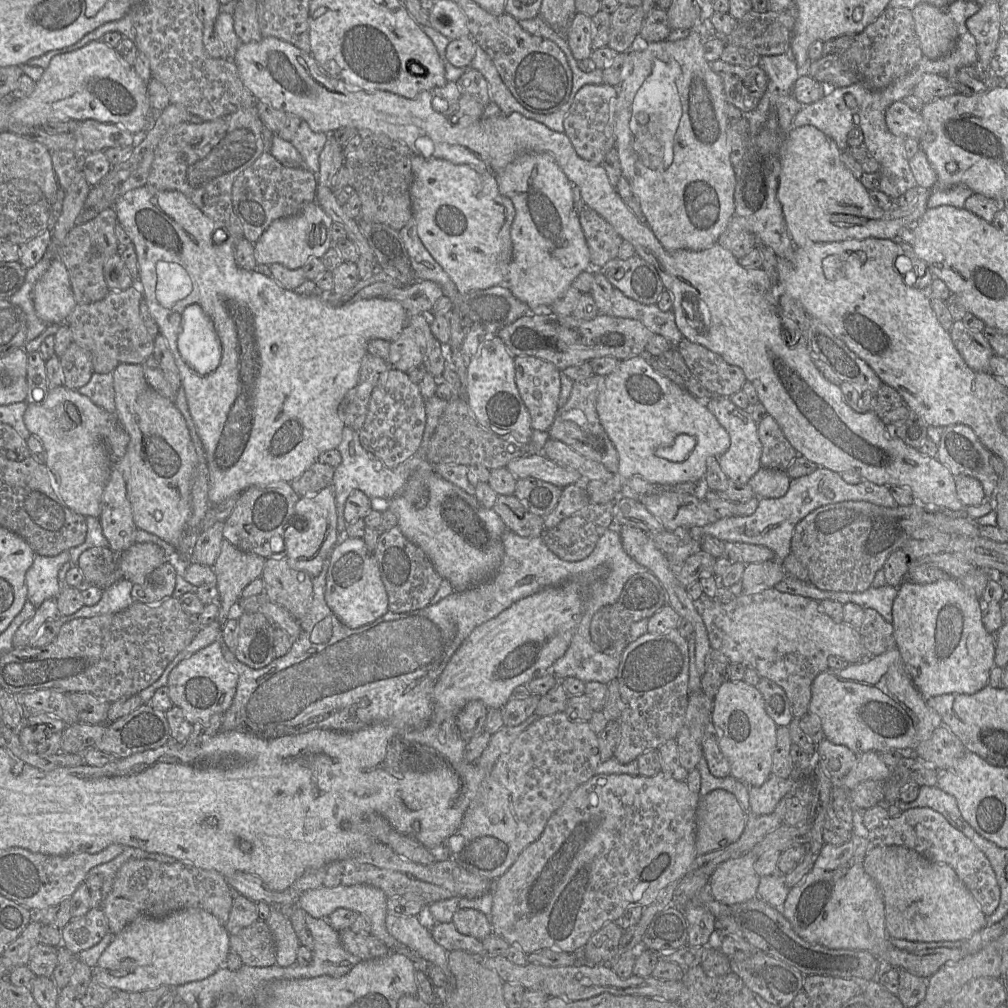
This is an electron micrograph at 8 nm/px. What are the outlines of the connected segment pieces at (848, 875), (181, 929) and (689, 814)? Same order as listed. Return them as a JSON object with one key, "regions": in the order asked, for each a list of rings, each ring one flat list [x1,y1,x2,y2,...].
{"regions":[[[853,835,841,845,823,844,813,868,793,888,782,914,806,941,831,949,861,949,885,960,892,946,885,926,882,892,863,866,869,850,867,838]],[[186,908,174,911,162,918,150,917,147,915,139,915,133,921,131,921,119,934,117,934,111,941,109,946,101,954,97,965,92,968,92,978,103,986,111,988,115,991,123,991,127,993,141,992,145,990,155,989,159,986,168,986,170,988,175,988,177,986,203,980,221,967,223,967,225,960,230,952,229,934,225,927,219,922,219,920,211,913,199,909,199,908]],[[662,771,652,777,632,776,625,773,593,775,569,794,564,803,549,817,538,839,519,854,515,862,501,877,493,881,492,931,507,941,510,946,521,948,525,954,544,948,559,949,567,953,580,953,590,937,604,925,621,918,629,907,650,905,663,889,686,874,689,866,698,856,695,838,696,811,699,799,699,793,690,790,685,780,675,780]]]}

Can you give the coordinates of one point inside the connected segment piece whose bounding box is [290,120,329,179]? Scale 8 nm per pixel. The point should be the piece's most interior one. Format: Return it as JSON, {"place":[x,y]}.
{"place":[310,144]}

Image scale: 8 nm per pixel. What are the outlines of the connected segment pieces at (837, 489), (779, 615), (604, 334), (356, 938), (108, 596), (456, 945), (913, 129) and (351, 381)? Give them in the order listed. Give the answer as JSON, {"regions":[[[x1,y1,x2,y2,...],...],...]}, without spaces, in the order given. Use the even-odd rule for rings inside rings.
{"regions":[[[817,468,809,475,792,479,783,496,759,499,755,512,749,516,722,518,702,527,691,527,679,531,681,543,673,554,666,557,670,566,676,570,690,556,700,551,699,539,705,535,711,535,720,541,765,546,773,552,773,561,782,566,785,557,791,553,790,543,798,522,817,508,845,501,867,501,882,507,897,506,887,486,876,485,869,481,851,485,846,483,837,472]],[[768,588,749,595,735,596,733,600,725,604,704,595,693,603,702,617,711,648,725,655,731,663,739,663,752,668,761,678,767,678,780,686,790,702,793,718,802,718,808,713,812,682,818,674,828,669,829,656,839,657,847,664,870,659,867,658,858,629,843,622,834,622,832,618,819,610,819,602,810,598]],[[548,309,545,312,523,316,501,328,497,336,508,351,516,356,533,356,554,364,559,370,589,362,594,358,615,357,622,361,637,355,647,355,645,348,653,333,641,322,598,314,592,320,561,316]],[[350,928,338,933,343,947,362,961,381,958,390,953,386,944,373,935,359,935]],[[120,579,110,587,103,589,101,599,95,605,84,605,71,615,58,616,58,621,64,624,76,618,91,618,124,610,133,603,131,596,132,586,133,584,129,580]],[[438,922,430,925,430,933,433,939,447,952,462,950,472,955,485,953,480,940,472,936,459,933,453,922]],[[896,101,887,108,885,122,892,134,904,139,914,138,920,141,926,133,926,125,920,112,902,101]],[[144,185,125,193,117,199,113,206,118,223,122,225,131,239,138,259,139,281,135,282,142,293,149,312,155,320,159,333,162,334,173,354,180,373,181,385,184,388,189,412,196,427,198,436,203,444,207,458,209,482,208,500,211,504,218,504,233,494,241,493,252,486,267,486,277,481,291,482,300,476,314,462,318,456,330,449,335,449,342,440,342,430,345,426,339,417,338,407,350,388,358,381,361,360,367,353,367,343,371,339,395,340,408,324,408,312,395,300,384,297,361,299,348,305,333,306,324,301,320,295,300,295,293,290,282,287,273,277,267,277,255,270,239,268,235,262,235,247,231,239,221,228,217,228,210,217,196,207,183,193,179,191,161,191,152,186],[192,304,199,305,214,324,215,331,221,342,220,364,211,372,200,374,191,368,180,356,177,338,180,332,181,317,184,309]]]}

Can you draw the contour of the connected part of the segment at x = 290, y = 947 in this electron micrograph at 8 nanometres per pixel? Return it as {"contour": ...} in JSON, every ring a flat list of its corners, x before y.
{"contour":[[271,906,270,915,266,921,276,948,276,965,288,967,296,963,299,939,292,924,277,906]]}

